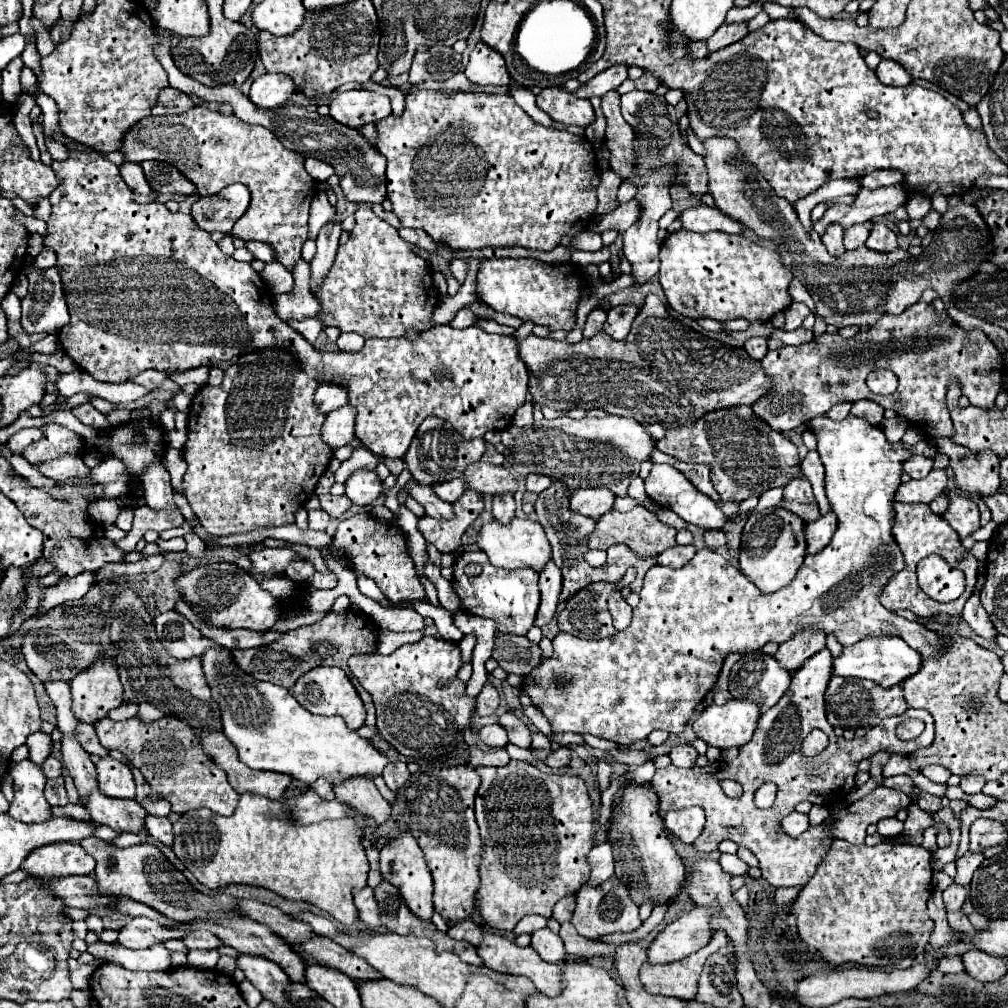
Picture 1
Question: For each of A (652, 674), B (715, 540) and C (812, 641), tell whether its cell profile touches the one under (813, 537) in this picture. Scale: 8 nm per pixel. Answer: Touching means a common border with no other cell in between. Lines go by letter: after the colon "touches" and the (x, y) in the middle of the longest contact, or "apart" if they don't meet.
A: touches (831, 536)
B: apart
C: apart

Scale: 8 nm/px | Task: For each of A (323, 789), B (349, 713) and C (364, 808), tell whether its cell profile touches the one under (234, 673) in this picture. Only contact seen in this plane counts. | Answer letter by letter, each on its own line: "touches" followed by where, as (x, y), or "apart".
A: touches (324, 778)
B: touches (321, 714)
C: touches (350, 777)

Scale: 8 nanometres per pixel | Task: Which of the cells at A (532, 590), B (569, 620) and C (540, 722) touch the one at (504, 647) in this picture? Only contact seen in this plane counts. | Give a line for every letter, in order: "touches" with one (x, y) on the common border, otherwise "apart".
A: touches (505, 632)
B: apart
C: apart

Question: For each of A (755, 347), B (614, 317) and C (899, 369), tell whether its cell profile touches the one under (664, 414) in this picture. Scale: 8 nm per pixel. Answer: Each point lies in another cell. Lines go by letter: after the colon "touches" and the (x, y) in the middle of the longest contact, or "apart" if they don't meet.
A: touches (749, 354)
B: touches (626, 335)
C: touches (770, 382)

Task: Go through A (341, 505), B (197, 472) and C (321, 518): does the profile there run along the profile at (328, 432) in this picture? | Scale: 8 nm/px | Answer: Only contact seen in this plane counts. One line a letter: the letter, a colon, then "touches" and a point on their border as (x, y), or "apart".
A: apart
B: touches (321, 435)
C: apart

